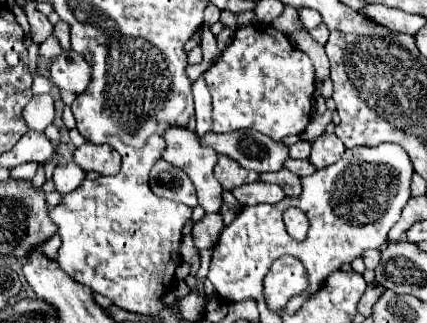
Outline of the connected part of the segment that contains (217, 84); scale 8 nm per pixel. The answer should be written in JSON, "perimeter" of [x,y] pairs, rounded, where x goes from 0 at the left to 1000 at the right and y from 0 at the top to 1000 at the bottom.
{"perimeter":[[[600,71],[562,84],[543,133],[520,158],[515,183],[478,226],[478,251],[496,294],[496,406],[539,412],[553,399],[600,399],[642,437],[674,418],[703,418],[726,381],[731,288],[735,288],[735,207],[717,164],[679,133],[679,121],[637,90],[632,77]]]}

